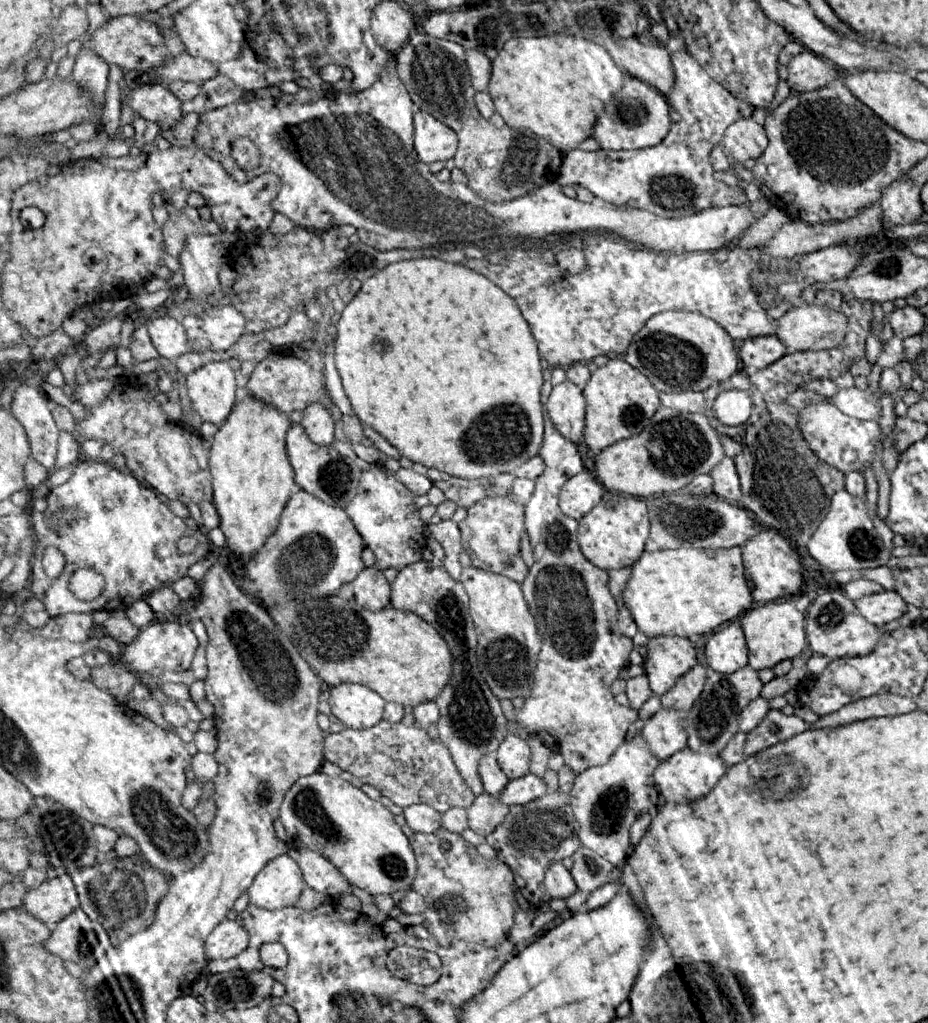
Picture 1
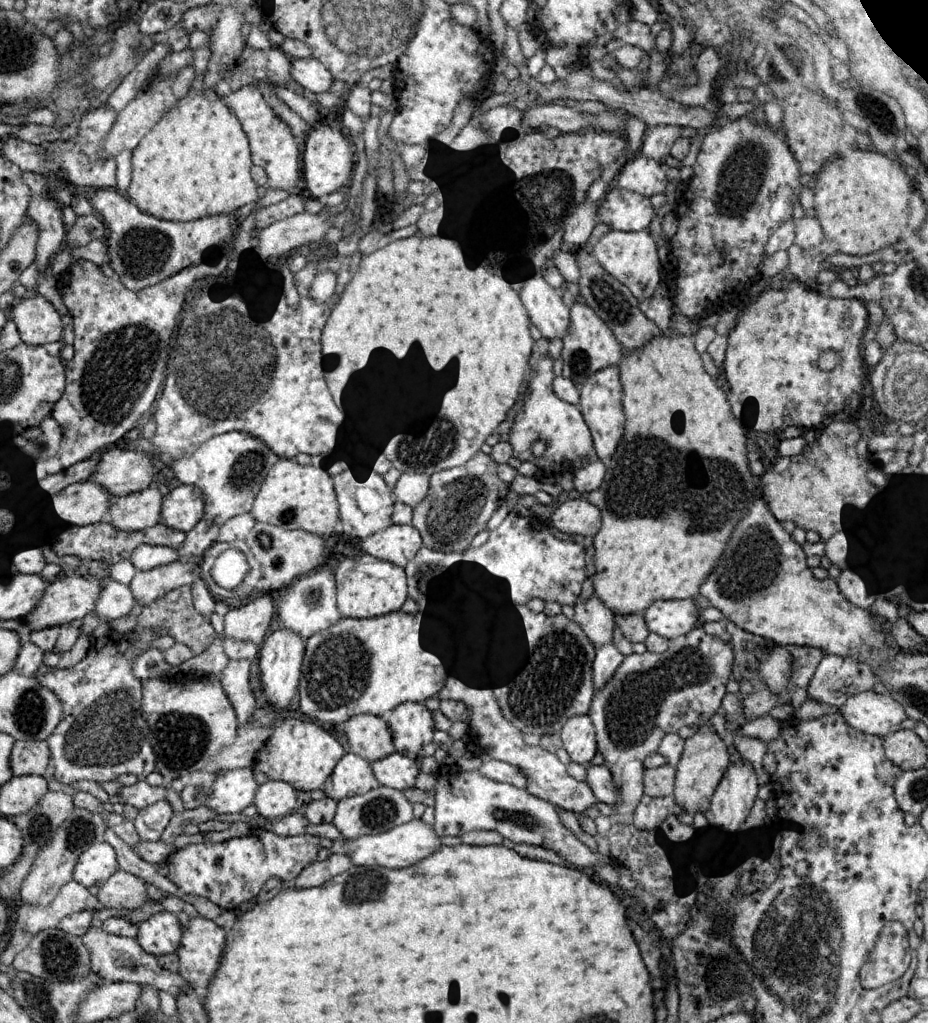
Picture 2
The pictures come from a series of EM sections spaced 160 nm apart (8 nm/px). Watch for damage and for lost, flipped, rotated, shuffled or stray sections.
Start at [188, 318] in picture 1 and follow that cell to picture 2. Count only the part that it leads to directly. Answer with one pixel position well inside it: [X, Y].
[621, 210]

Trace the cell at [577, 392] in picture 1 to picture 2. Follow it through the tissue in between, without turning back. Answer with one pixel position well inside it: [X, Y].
[364, 498]

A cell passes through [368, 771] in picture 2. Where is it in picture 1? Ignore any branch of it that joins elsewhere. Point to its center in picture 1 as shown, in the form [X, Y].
[725, 653]

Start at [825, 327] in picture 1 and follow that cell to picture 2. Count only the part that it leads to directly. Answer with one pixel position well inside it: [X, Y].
[139, 511]

